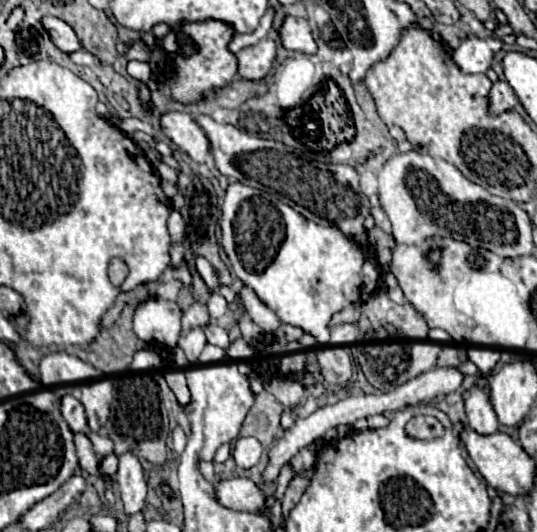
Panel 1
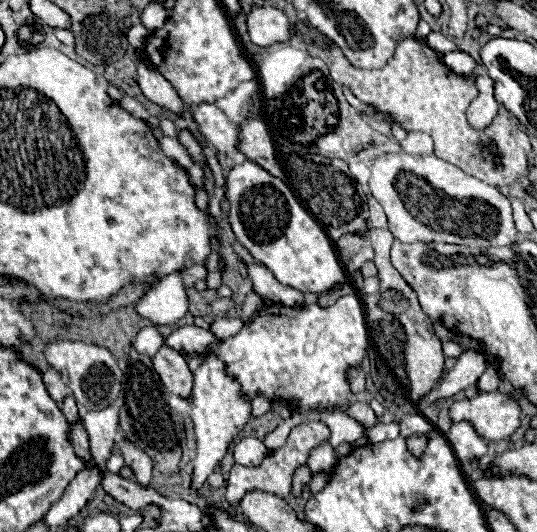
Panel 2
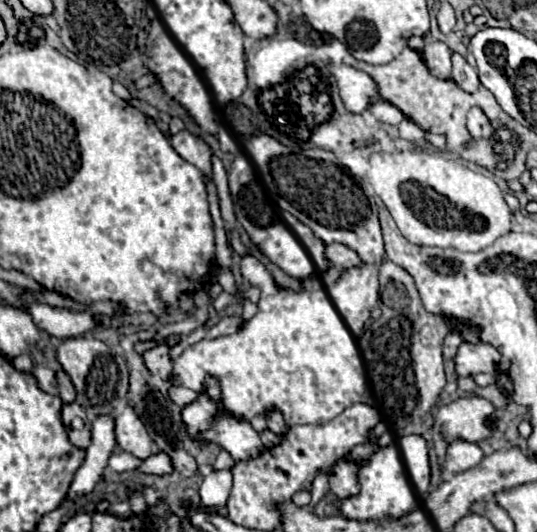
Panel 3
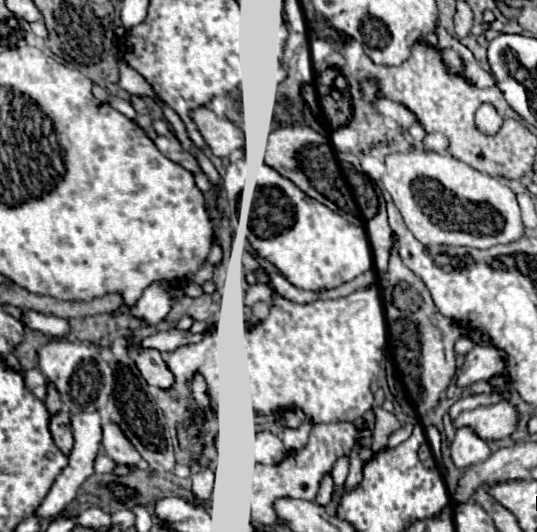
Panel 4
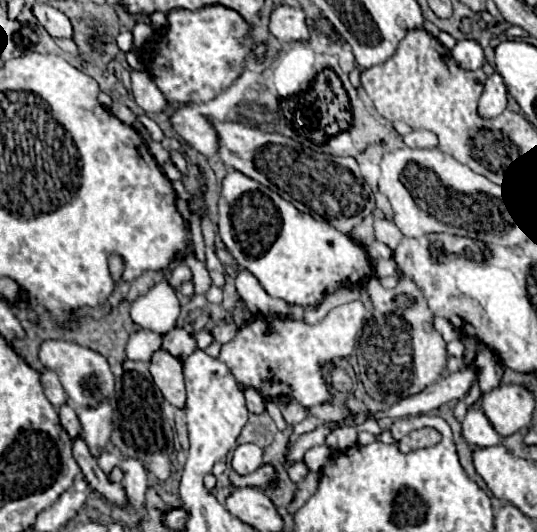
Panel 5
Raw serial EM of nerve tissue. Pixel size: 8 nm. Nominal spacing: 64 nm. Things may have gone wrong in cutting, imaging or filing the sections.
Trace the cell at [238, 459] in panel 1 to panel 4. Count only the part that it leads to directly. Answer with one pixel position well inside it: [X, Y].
[266, 449]

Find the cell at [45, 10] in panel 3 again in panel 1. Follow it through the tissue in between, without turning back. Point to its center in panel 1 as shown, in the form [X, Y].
[63, 35]

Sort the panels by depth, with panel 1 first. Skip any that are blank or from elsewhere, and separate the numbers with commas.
1, 5, 2, 4, 3

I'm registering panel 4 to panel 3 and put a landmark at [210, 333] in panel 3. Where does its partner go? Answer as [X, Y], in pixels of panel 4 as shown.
[200, 333]

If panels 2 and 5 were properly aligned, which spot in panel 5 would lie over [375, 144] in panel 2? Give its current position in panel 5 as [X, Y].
[384, 139]

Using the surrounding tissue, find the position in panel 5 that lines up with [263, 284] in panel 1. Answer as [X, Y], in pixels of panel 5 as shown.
[262, 275]

